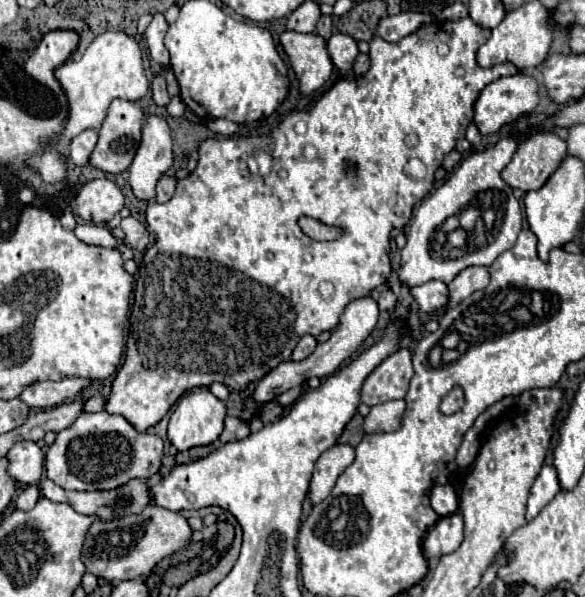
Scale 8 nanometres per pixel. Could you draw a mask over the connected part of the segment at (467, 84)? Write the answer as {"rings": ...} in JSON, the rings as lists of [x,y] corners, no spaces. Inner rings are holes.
{"rings":[[[471,17],[467,19],[457,19],[457,21],[439,21],[439,23],[429,23],[419,27],[419,31],[403,37],[397,43],[387,43],[381,37],[373,37],[371,51],[371,67],[369,71],[355,79],[355,81],[343,80],[337,81],[315,103],[315,107],[309,113],[303,111],[293,111],[289,113],[277,129],[273,129],[269,135],[263,135],[259,139],[239,139],[239,137],[225,137],[225,139],[205,139],[199,145],[199,163],[193,173],[189,173],[187,179],[177,181],[177,191],[171,201],[167,203],[155,203],[149,201],[149,207],[146,209],[145,218],[147,227],[151,233],[155,233],[155,245],[147,249],[143,263],[139,267],[139,277],[135,285],[135,303],[131,311],[131,329],[129,329],[129,339],[127,339],[127,357],[125,365],[119,369],[111,395],[107,397],[105,409],[113,415],[123,415],[137,431],[147,431],[155,423],[159,423],[169,407],[187,391],[193,387],[209,387],[211,383],[225,383],[225,377],[229,373],[229,389],[235,391],[245,391],[249,383],[265,377],[269,371],[273,371],[279,363],[291,359],[291,351],[299,343],[299,339],[309,333],[309,335],[321,335],[323,331],[333,331],[339,323],[339,317],[345,309],[345,305],[353,299],[365,297],[371,293],[371,289],[383,285],[389,279],[391,273],[391,263],[389,263],[389,231],[395,227],[405,227],[411,219],[415,203],[419,203],[429,191],[433,189],[433,175],[441,167],[443,157],[455,149],[455,141],[459,137],[465,137],[465,129],[471,123],[473,115],[473,105],[479,97],[479,93],[489,85],[491,81],[503,77],[503,75],[515,75],[517,67],[513,63],[499,63],[495,67],[481,67],[477,63],[477,49],[485,43],[485,39],[491,35],[487,27],[477,25]],[[415,135],[417,145],[409,147],[405,145],[405,137]],[[311,145],[317,149],[317,155],[313,159],[305,157],[305,147]],[[255,149],[265,149],[273,157],[273,167],[271,173],[265,177],[249,173],[247,159]],[[409,159],[419,159],[425,165],[425,177],[423,179],[411,179],[405,173],[405,165]],[[301,215],[307,215],[311,219],[317,219],[325,225],[339,227],[343,235],[335,241],[313,241],[307,237],[299,225],[297,219]]]}

